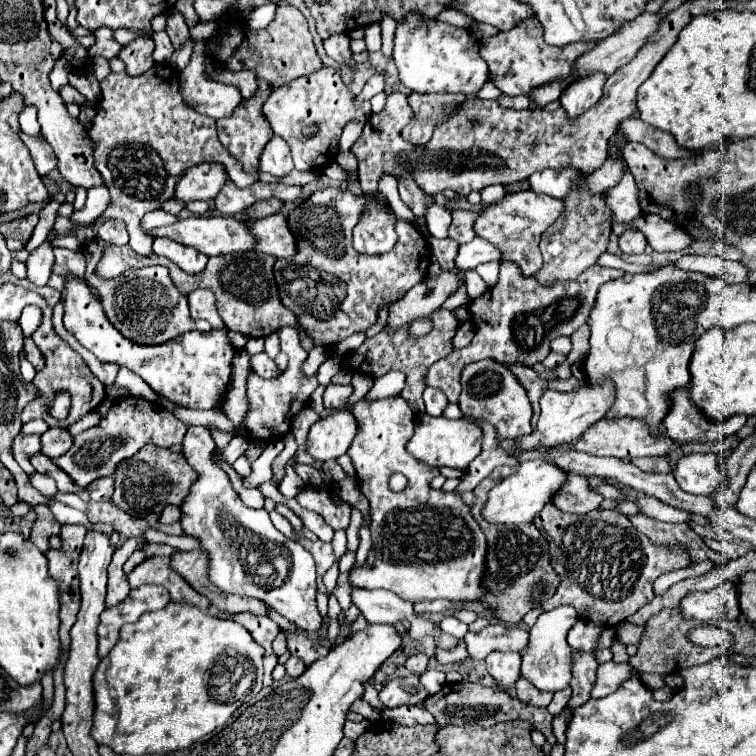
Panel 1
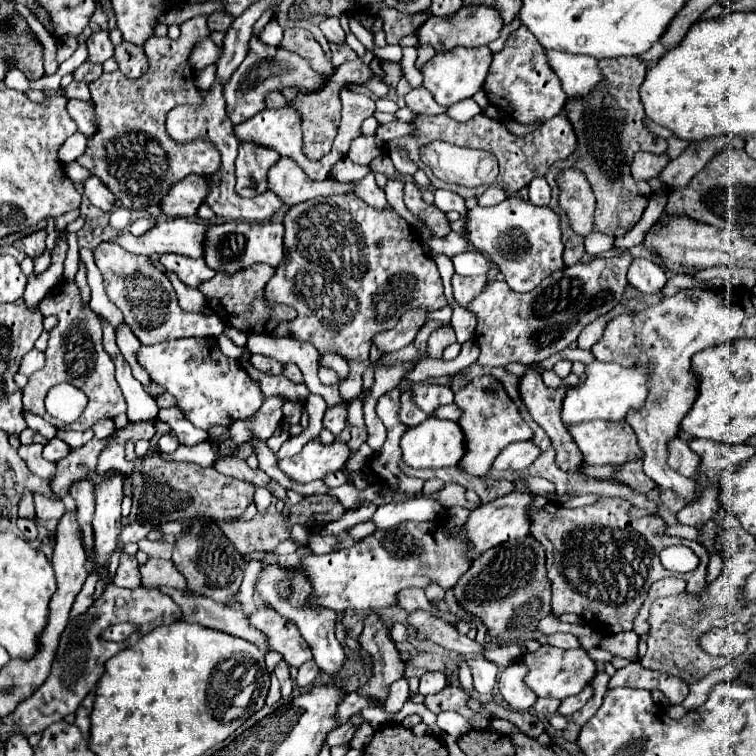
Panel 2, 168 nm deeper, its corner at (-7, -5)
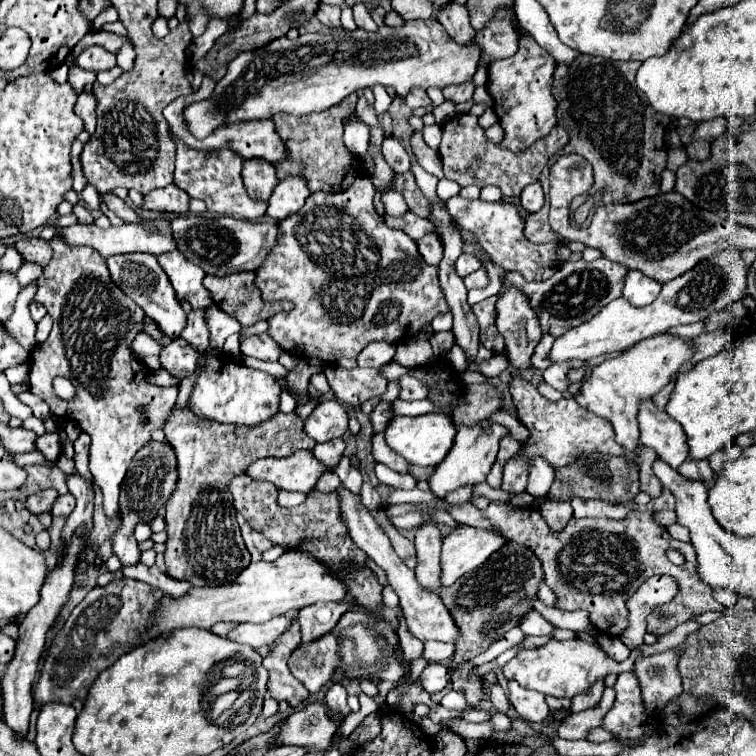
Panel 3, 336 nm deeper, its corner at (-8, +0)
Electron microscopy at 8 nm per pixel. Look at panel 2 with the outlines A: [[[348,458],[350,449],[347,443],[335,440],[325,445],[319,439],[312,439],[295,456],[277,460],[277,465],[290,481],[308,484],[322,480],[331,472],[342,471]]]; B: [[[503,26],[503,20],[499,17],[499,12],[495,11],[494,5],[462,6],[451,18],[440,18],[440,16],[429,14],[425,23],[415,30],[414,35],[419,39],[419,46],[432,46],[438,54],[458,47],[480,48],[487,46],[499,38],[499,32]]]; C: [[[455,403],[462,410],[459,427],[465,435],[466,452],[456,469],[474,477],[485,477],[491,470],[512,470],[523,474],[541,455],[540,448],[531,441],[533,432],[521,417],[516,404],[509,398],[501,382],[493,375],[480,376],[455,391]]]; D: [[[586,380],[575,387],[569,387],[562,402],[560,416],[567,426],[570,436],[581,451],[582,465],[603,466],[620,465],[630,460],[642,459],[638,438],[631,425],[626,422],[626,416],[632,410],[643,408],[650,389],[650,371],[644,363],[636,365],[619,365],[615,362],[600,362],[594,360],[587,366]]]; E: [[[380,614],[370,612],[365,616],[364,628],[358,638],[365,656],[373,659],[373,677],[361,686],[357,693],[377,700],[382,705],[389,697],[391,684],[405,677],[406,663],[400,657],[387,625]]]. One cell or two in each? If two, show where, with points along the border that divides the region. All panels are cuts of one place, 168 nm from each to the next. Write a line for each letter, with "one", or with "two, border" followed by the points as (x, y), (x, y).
A: one
B: one
C: two, border (530, 441), (520, 440), (508, 444), (494, 458), (492, 467)
D: two, border (625, 421), (597, 418), (582, 420), (567, 426)
E: one

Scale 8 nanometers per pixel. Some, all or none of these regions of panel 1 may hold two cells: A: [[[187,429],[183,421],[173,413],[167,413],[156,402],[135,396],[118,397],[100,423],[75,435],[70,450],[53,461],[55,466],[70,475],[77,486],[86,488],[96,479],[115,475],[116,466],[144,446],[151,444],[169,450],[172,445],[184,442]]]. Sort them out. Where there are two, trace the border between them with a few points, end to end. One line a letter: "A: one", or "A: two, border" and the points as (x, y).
A: one

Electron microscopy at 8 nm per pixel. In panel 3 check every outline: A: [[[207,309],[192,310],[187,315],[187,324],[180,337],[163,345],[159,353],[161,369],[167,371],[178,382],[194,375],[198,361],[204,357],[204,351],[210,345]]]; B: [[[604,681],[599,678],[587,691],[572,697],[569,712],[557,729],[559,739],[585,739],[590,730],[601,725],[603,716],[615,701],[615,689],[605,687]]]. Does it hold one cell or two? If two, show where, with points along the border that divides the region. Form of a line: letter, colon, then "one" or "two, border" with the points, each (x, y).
A: two, border (180, 337), (198, 351), (203, 352)
B: two, border (605, 687), (600, 700), (594, 706), (577, 712), (569, 712)

